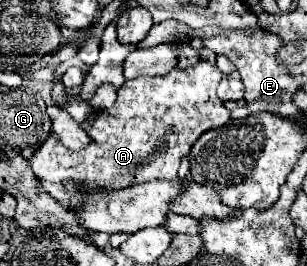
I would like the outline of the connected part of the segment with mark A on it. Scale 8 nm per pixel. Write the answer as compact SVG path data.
M197 64L195 68L187 70L187 74L167 74L167 76L141 76L135 80L127 80L119 88L117 102L106 110L101 110L95 114L91 122L91 130L87 136L91 138L91 144L85 146L83 150L69 150L61 144L59 136L51 132L47 140L39 146L39 150L33 152L29 158L29 166L33 168L35 176L41 180L45 192L49 192L65 210L71 210L75 206L75 198L65 192L63 182L79 182L79 186L87 186L89 190L117 190L117 188L127 188L133 184L141 184L147 180L175 180L179 162L185 158L195 144L195 140L215 128L223 126L225 122L231 120L229 110L217 96L217 86L221 82L221 72L217 70L215 64Z

